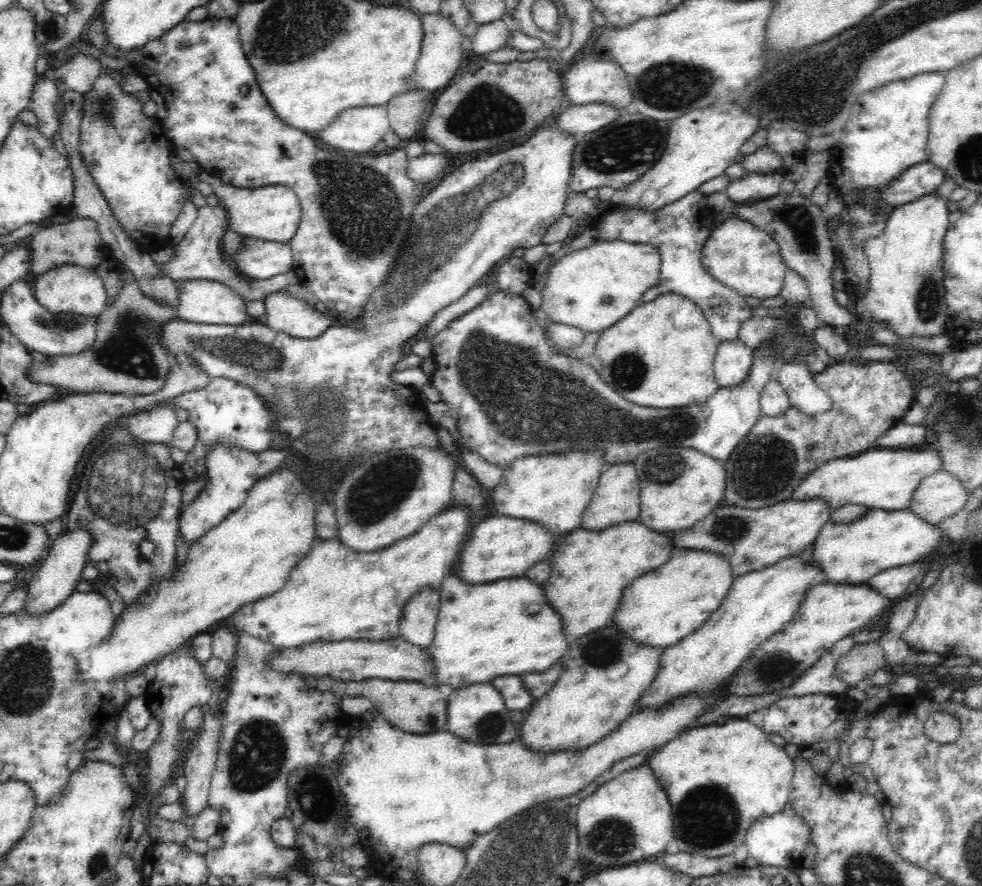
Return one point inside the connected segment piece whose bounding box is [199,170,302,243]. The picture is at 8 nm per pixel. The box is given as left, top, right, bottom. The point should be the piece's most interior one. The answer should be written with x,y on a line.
272,212

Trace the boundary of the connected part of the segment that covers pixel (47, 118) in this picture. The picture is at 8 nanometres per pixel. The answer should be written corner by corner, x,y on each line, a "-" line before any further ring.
46,74
38,76
32,92
30,110
39,120
38,131
49,142
53,142
53,137
59,130
59,123
54,117
55,105
58,100
59,93
54,80
46,78

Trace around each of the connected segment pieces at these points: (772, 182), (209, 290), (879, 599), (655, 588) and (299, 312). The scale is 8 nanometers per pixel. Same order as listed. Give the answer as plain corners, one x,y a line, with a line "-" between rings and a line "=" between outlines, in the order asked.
747,172
737,179
730,179
730,183
722,192
736,204
752,204
754,201
778,194
783,178
782,172
=
190,279
178,283
176,313
180,319
198,324
236,326
251,321
246,313
246,301
232,287
218,281
=
819,581
800,602
800,608
783,630
761,642
724,686
726,694
752,696
776,694
799,679
837,640
851,636
877,616
884,614
896,600
880,596
862,583
=
676,547
672,552
672,557
663,566
631,581
631,584
624,590
620,604
616,608
616,615
610,624
616,624
623,634
634,639
639,645
663,649
672,646
701,628
722,604
734,580
731,571
732,566
724,556
=
282,291
269,294
264,301
265,323
278,332
296,338
317,337
335,324
327,314
318,312
312,305

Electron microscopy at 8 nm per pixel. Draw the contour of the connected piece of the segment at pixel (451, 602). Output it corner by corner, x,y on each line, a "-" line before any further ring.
448,572
440,591
440,608
434,640
425,649
434,663
433,680
436,686
450,685
453,690
472,684
490,683
502,675
519,675
523,672
542,672
556,664
569,650
562,618
550,608
544,588
530,578
496,580
490,584
466,584
453,572

